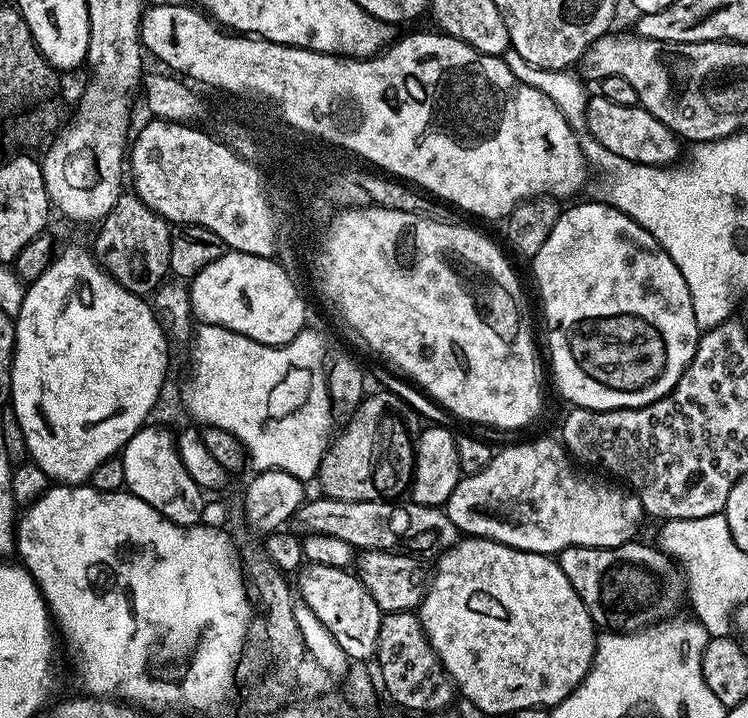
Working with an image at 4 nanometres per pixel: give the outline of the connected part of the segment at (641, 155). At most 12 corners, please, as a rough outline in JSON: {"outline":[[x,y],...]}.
{"outline":[[588,97],[584,128],[610,154],[671,166],[675,132],[635,104]]}

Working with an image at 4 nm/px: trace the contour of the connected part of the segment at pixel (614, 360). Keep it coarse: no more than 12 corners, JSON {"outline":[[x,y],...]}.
{"outline":[[607,202],[530,260],[557,390],[672,395],[702,329],[682,270]]}

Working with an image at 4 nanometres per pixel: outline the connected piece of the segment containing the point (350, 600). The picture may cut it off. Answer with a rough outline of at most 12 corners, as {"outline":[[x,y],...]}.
{"outline":[[305,563],[298,600],[349,661],[376,654],[382,613],[359,575]]}

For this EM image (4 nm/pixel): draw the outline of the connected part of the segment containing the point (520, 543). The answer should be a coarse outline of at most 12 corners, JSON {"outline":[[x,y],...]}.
{"outline":[[559,439],[512,444],[461,475],[465,537],[527,552],[617,548],[636,493]]}

